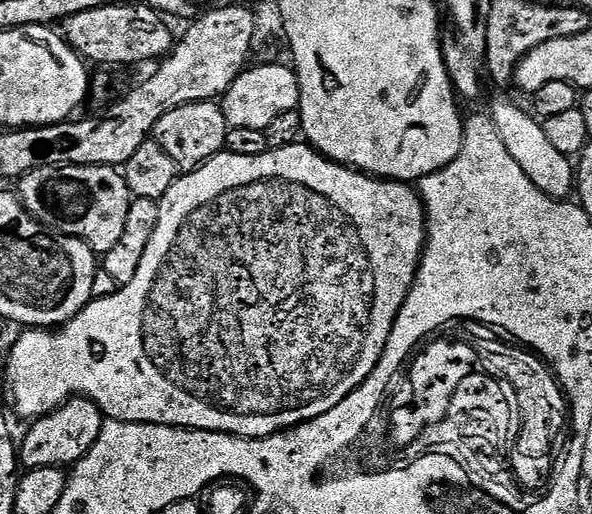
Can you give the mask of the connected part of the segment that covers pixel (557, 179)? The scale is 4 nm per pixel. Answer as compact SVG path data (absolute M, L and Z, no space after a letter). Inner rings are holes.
M504 95L498 96L490 108L492 120L498 129L498 137L502 137L502 145L506 145L510 157L518 161L522 173L526 173L526 177L534 181L539 191L557 201L567 200L568 194L571 191L573 194L576 187L576 167L573 160L567 155L558 153L558 148L546 137L543 122L535 114L525 111L514 100L507 99Z

